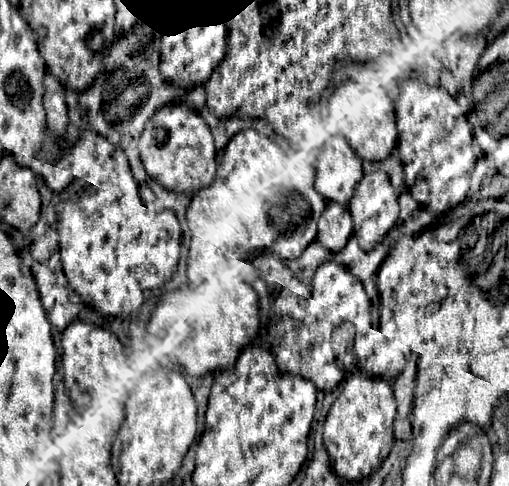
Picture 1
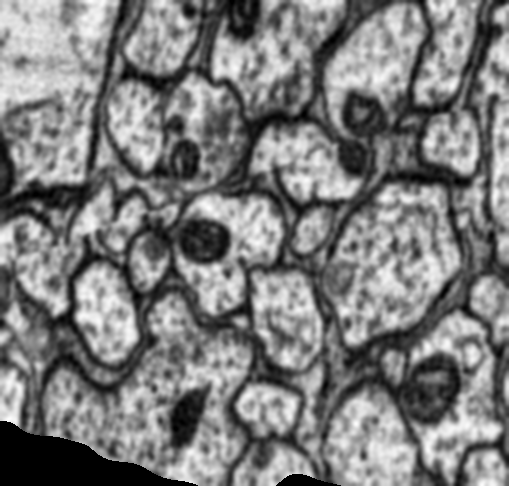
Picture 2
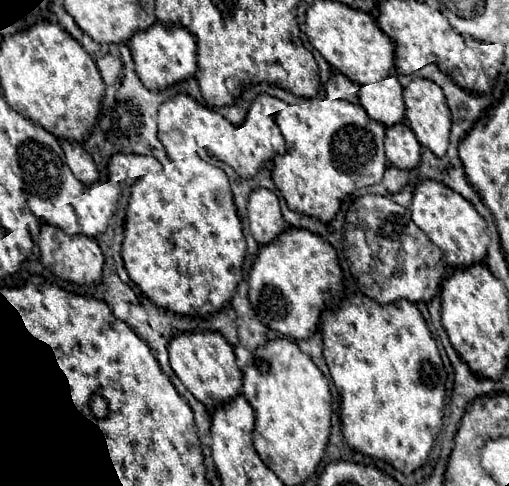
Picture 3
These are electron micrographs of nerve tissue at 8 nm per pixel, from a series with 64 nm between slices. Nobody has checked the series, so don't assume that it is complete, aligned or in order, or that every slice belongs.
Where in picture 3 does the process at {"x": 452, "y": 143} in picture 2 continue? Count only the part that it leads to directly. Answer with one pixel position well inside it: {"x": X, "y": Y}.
{"x": 204, "y": 361}

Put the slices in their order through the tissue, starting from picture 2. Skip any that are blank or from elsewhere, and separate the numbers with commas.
2, 3, 1

